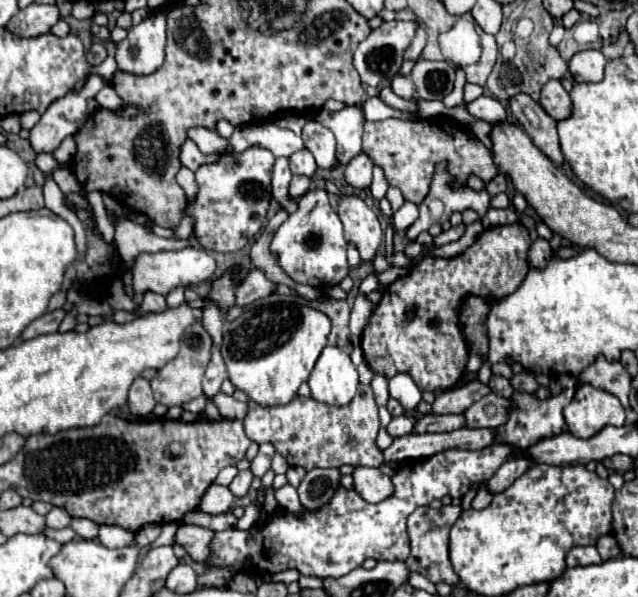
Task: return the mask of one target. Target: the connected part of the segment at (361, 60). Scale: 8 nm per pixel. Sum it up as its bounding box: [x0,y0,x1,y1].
[353,21,417,87]

